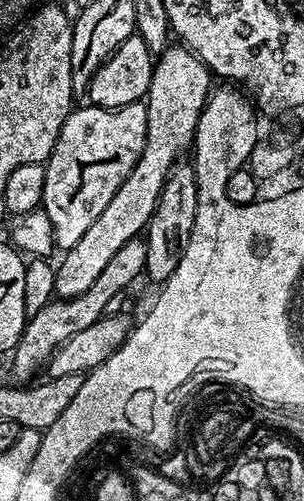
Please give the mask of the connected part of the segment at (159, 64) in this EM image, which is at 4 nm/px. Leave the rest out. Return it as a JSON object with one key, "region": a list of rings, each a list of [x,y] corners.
{"region":[[[168,44],[167,48],[158,54],[155,70],[151,76],[151,86],[145,98],[147,138],[141,159],[137,159],[133,171],[129,171],[125,183],[121,183],[121,187],[117,187],[117,195],[113,195],[113,199],[109,199],[109,207],[105,207],[105,211],[101,211],[101,215],[97,215],[97,223],[93,223],[93,227],[89,227],[89,231],[85,231],[85,235],[81,235],[81,239],[77,239],[77,243],[73,243],[73,247],[66,250],[62,254],[63,258],[57,261],[55,265],[56,298],[76,297],[89,291],[89,287],[93,287],[93,283],[97,280],[97,275],[101,275],[101,271],[105,271],[109,259],[113,259],[113,255],[117,255],[117,251],[121,251],[121,247],[125,247],[125,243],[129,243],[129,239],[140,236],[146,230],[155,210],[155,200],[161,195],[161,187],[167,176],[171,174],[171,168],[182,158],[179,156],[186,149],[188,152],[192,148],[195,140],[195,128],[201,119],[203,108],[213,93],[211,81],[213,82],[213,74],[204,61],[200,57],[195,57],[190,50],[184,49],[182,45]]]}

